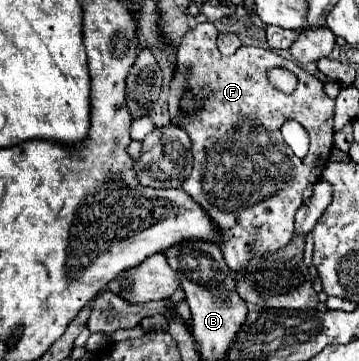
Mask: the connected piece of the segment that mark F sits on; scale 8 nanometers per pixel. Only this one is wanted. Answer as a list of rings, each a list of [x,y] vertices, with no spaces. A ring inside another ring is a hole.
[[[210,21],[198,23],[194,29],[188,29],[180,47],[178,47],[178,61],[176,71],[172,77],[172,89],[168,95],[168,109],[174,123],[178,123],[192,139],[192,155],[194,167],[190,177],[184,181],[182,189],[198,201],[204,211],[212,217],[222,233],[222,253],[228,267],[234,273],[240,273],[248,263],[250,257],[266,257],[268,253],[276,253],[282,249],[294,235],[294,213],[302,205],[302,193],[306,187],[320,181],[324,165],[330,161],[330,153],[334,147],[334,101],[324,93],[324,85],[318,77],[300,69],[294,61],[278,55],[274,49],[262,47],[240,47],[234,55],[226,57],[218,53],[216,47],[218,27]],[[270,67],[290,67],[290,71],[298,77],[298,87],[294,93],[284,95],[274,89],[266,81],[266,71]],[[188,87],[194,95],[204,99],[204,107],[194,113],[194,117],[184,117],[178,113],[178,97],[182,89]],[[294,119],[306,127],[310,135],[310,153],[304,159],[298,159],[290,147],[284,143],[280,135],[280,127],[284,121]]]

